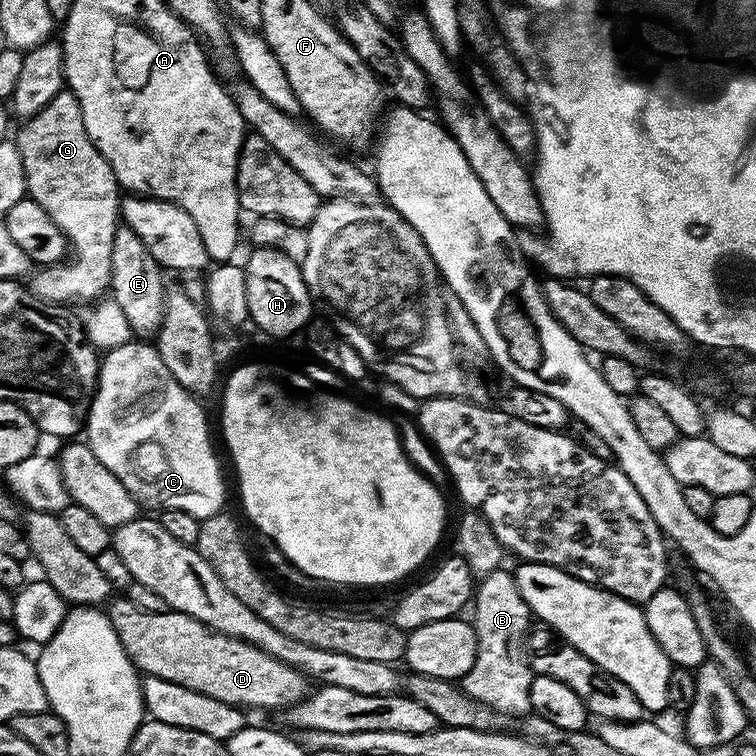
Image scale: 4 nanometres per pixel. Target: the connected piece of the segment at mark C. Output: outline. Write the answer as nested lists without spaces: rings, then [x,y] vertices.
[[[129,342],[117,348],[107,349],[100,360],[100,375],[96,381],[96,395],[92,397],[92,405],[88,411],[86,443],[90,446],[90,450],[94,450],[98,462],[102,462],[102,466],[106,466],[106,470],[110,470],[110,474],[114,474],[114,478],[118,478],[118,482],[122,482],[122,486],[126,486],[126,490],[130,490],[130,494],[136,499],[137,505],[144,507],[145,504],[148,508],[156,508],[155,510],[166,508],[186,510],[186,514],[194,514],[202,521],[225,507],[224,476],[220,473],[220,460],[216,457],[215,450],[212,449],[212,436],[208,433],[208,420],[204,417],[204,408],[196,400],[199,399],[193,393],[187,392],[174,378],[174,374],[170,374],[170,370],[166,370],[166,362],[162,362],[162,358],[156,353],[156,349],[151,343]]]

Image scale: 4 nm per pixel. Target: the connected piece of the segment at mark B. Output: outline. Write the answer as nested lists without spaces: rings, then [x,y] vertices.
[[[497,570],[490,573],[479,581],[474,592],[474,608],[476,604],[476,661],[474,666],[464,677],[462,677],[462,687],[464,693],[486,706],[490,706],[495,712],[499,712],[501,717],[517,716],[523,718],[532,712],[530,706],[530,686],[532,685],[533,670],[526,655],[526,641],[530,635],[528,620],[533,619],[532,611],[528,608],[527,602],[522,598],[522,594],[516,585],[516,577],[511,571]]]

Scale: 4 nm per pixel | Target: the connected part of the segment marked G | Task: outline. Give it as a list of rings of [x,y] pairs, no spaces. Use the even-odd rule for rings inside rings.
[[[65,90],[50,98],[50,102],[46,102],[46,106],[38,110],[38,114],[23,121],[22,127],[24,129],[18,135],[18,143],[28,178],[28,196],[38,202],[38,206],[42,206],[42,210],[46,210],[50,218],[54,218],[70,245],[70,259],[41,267],[37,271],[40,273],[30,280],[30,287],[36,295],[53,304],[77,306],[80,303],[83,305],[85,302],[95,302],[110,288],[110,258],[114,250],[116,225],[121,223],[122,189],[116,182],[114,170],[110,170],[110,162],[106,162],[94,142],[90,142],[90,134],[86,134],[86,122],[82,122],[82,106],[72,91]]]

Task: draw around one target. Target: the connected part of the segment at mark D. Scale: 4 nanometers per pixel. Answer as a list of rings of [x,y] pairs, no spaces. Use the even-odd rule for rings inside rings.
[[[123,598],[113,599],[107,605],[106,615],[114,626],[126,654],[144,676],[157,676],[166,682],[174,682],[178,686],[198,690],[202,694],[218,698],[218,702],[234,704],[245,710],[251,708],[283,710],[289,708],[291,704],[297,704],[310,691],[309,677],[294,666],[266,654],[258,646],[248,644],[245,640],[216,632],[210,626],[198,622],[198,618],[190,618],[186,614],[171,610],[166,612],[142,610],[134,606],[134,602]]]

